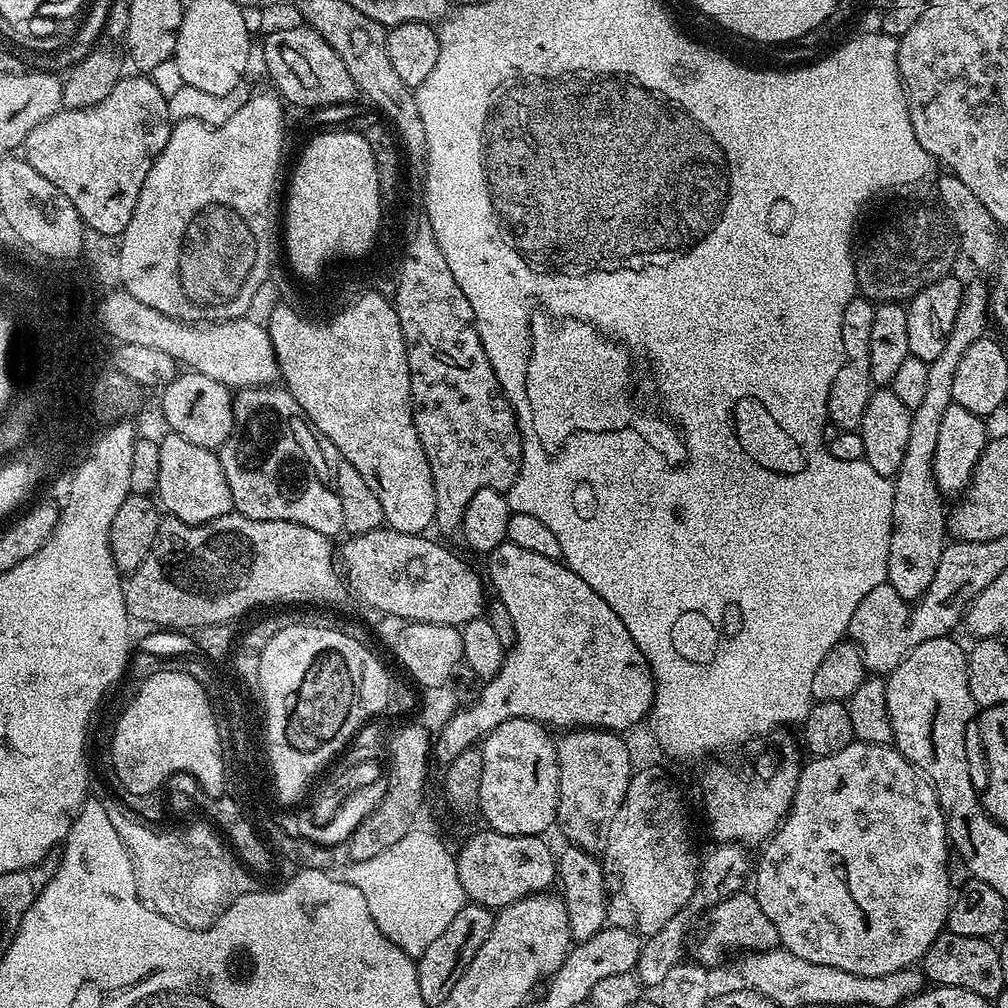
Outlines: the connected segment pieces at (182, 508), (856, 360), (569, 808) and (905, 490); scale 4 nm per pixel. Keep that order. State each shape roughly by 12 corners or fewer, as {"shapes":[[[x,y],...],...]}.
{"shapes":[[[171,432],[156,494],[196,525],[234,510],[215,451]],[[857,294],[842,310],[844,365],[828,385],[828,419],[857,431],[874,385],[876,304]],[[623,735],[555,741],[556,824],[603,853],[634,769]],[[990,288],[964,290],[892,489],[887,583],[912,604],[946,547],[934,474],[954,370],[990,324]]]}

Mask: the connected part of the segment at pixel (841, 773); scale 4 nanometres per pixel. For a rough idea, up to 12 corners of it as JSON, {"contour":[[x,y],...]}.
{"contour":[[809,759],[754,895],[788,951],[913,967],[948,922],[936,787]]}

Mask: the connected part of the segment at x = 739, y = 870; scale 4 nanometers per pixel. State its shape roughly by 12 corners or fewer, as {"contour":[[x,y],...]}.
{"contour":[[741,845],[703,857],[688,903],[641,945],[634,974],[655,988],[681,961],[688,928],[745,887]]}

